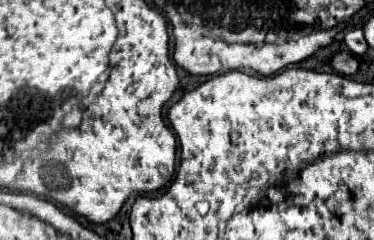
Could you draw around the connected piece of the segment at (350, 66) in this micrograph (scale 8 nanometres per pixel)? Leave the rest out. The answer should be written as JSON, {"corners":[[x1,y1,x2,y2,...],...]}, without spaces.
{"corners":[[348,52,336,54,332,58,332,66,340,74,356,74,358,72,358,60,352,54,348,54]]}

